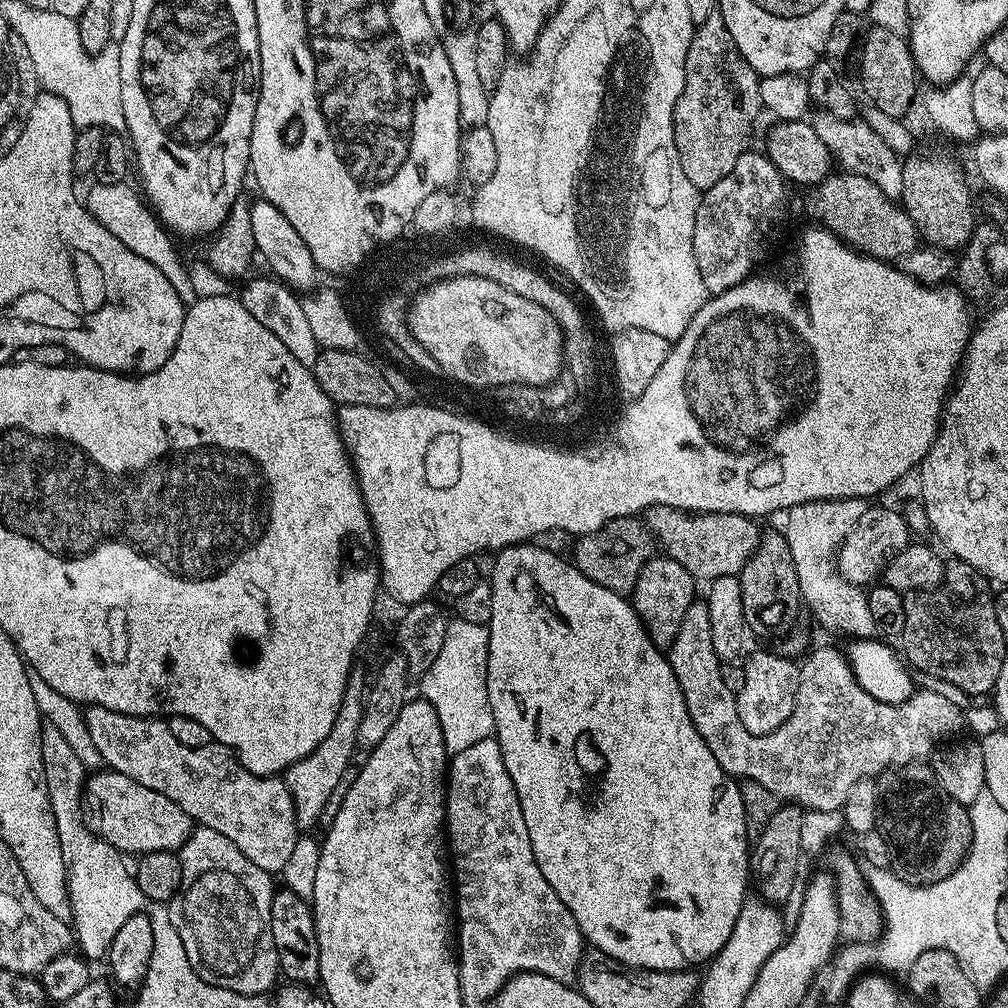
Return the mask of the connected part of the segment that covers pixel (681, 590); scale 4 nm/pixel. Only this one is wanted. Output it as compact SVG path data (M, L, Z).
M666 554L653 555L652 559L642 566L637 582L632 587L630 599L656 648L666 650L672 645L678 626L682 626L686 610L697 597L696 587L697 581L686 570L686 566L678 566L678 562L674 562Z

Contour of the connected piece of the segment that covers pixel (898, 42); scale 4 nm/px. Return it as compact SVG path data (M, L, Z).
M869 27L862 43L858 48L858 60L860 56L860 84L864 87L864 92L868 95L867 103L873 108L882 110L882 114L890 114L897 118L907 117L907 112L911 110L912 103L916 100L916 80L918 73L916 63L912 57L912 47L908 45L905 37L894 34L886 28Z

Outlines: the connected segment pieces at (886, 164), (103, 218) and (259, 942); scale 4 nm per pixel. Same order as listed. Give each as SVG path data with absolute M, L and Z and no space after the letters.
M816 110L811 113L810 123L814 134L818 134L818 138L822 138L822 142L826 142L826 146L832 151L835 163L839 167L841 164L844 167L841 169L845 173L861 176L874 182L874 186L878 186L878 190L882 190L882 194L893 198L900 197L902 194L902 170L904 169L901 157L894 150L890 150L890 146L886 146L886 142L882 142L882 138L878 138L878 134L874 134L872 127L863 118L843 120L829 112Z
M126 182L122 184L93 183L91 187L90 192L84 196L85 208L88 209L88 212L96 220L102 222L129 250L157 266L158 270L165 274L166 280L174 287L180 300L186 306L192 304L196 295L193 286L191 286L189 269L185 263L182 264L182 260L170 240L171 235L153 214L139 191L136 192Z
M203 826L193 827L178 855L184 877L196 876L196 881L183 889L181 904L176 898L167 901L166 919L176 924L178 938L182 938L194 974L198 974L202 982L229 988L238 994L271 993L280 966L270 930L273 877L254 866L254 862L250 862L234 842L222 838L218 830Z

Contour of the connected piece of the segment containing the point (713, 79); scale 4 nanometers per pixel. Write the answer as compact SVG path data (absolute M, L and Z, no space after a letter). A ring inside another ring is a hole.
M719 11L712 12L706 22L695 25L690 50L686 54L686 78L682 86L682 94L674 106L674 146L678 150L678 162L682 162L682 170L686 178L694 182L698 190L712 188L730 170L734 170L734 162L743 152L749 151L748 139L752 136L752 127L756 119L762 116L760 102L760 77L755 70L742 58L738 46L734 46L734 38L730 38L730 30L726 30L726 22Z

